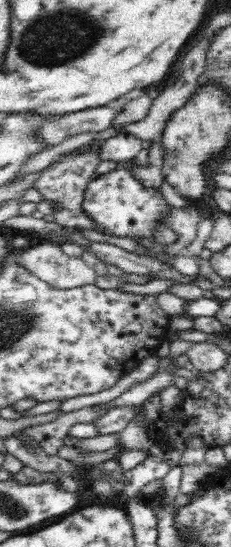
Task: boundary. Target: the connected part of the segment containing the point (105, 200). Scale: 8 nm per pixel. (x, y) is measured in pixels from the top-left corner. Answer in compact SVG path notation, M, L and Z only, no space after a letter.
M118 168L106 175L100 175L88 183L82 199L82 212L94 222L94 229L112 237L131 237L138 241L152 241L154 233L174 209L162 195L161 187L146 187L142 180L136 178L134 171Z

